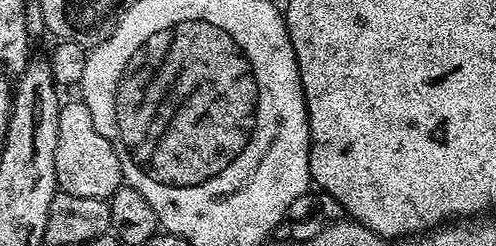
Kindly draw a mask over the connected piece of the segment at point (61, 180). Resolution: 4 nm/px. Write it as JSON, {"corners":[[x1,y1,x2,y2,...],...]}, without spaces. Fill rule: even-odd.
{"corners":[[80,98,65,100,59,110,59,139,55,142,55,178,58,189,67,194,75,194,75,198,99,198,108,200,115,190,122,187,123,177,119,158,95,130,95,122,91,119,91,110,87,110,85,101]]}

